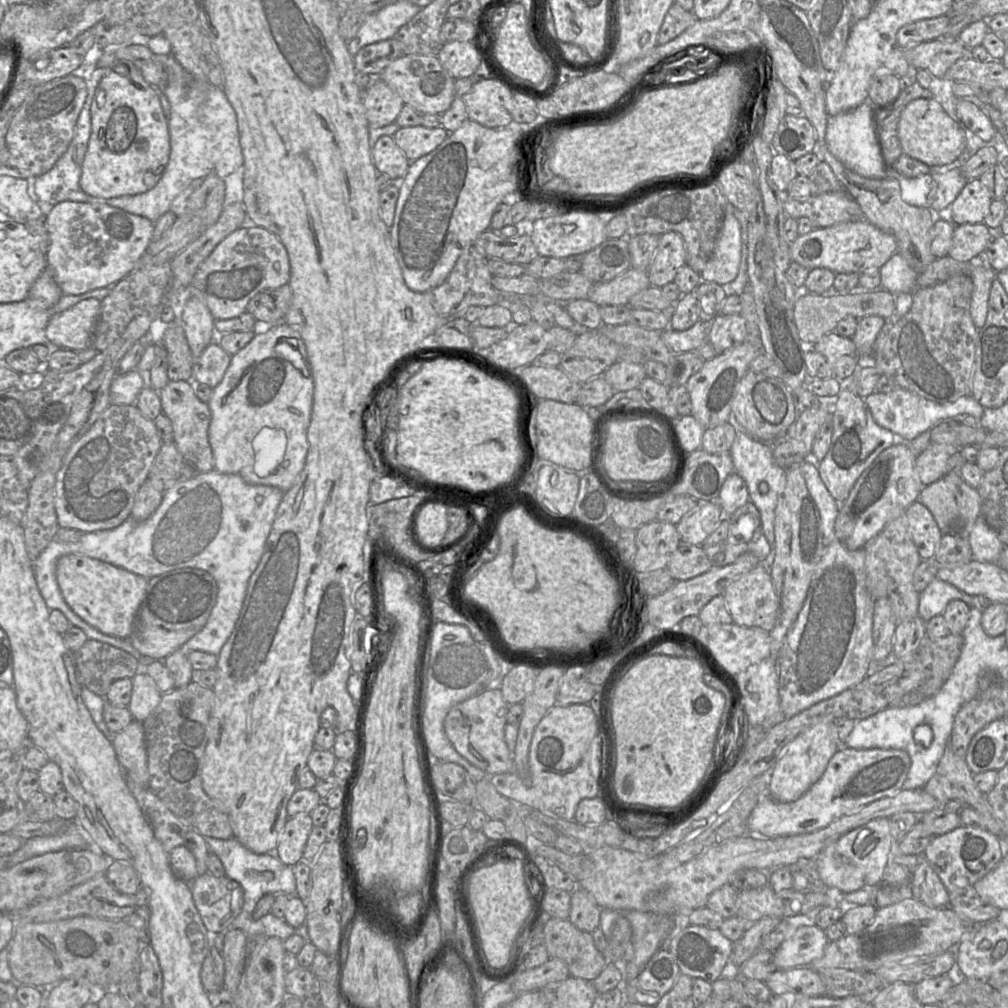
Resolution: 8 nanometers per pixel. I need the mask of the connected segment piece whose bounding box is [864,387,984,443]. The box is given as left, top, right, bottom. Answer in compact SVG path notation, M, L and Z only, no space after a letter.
M896 387L889 393L874 392L864 399L874 421L882 428L891 431L899 440L909 443L933 426L962 414L973 416L980 421L984 409L972 395L963 396L955 402L939 404L927 400L908 390Z

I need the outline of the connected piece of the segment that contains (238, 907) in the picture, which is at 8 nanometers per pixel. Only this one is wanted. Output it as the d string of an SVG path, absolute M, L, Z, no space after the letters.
M209 872L188 883L206 929L224 934L242 910L244 891L241 885L225 875L217 877Z

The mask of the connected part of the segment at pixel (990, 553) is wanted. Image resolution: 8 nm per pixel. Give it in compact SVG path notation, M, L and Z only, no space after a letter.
M982 516L977 518L969 531L969 544L972 559L985 563L997 563L1005 547Z

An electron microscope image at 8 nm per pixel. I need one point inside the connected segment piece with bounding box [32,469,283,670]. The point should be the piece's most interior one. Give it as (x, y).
(217, 522)

